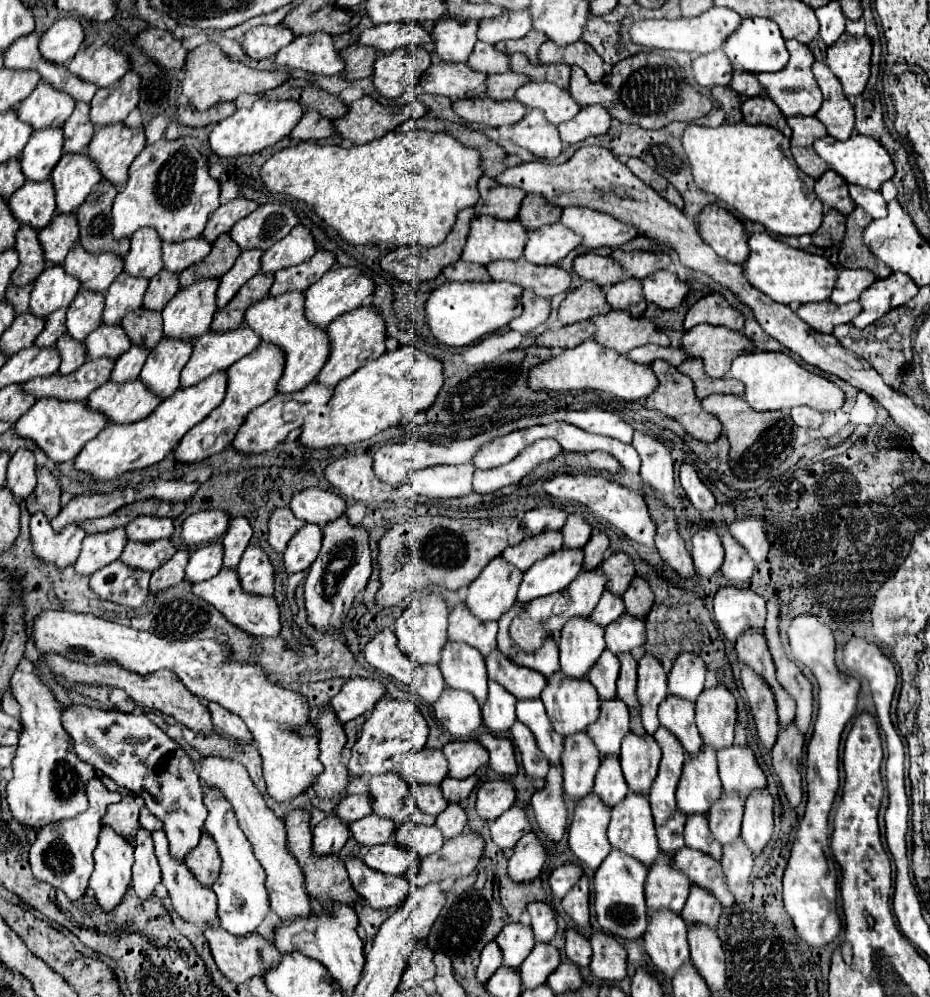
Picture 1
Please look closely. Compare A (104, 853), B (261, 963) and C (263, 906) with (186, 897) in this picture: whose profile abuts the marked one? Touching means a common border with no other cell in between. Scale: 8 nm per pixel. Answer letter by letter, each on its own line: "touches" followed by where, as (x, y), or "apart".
A: apart
B: touches (209, 924)
C: touches (216, 903)

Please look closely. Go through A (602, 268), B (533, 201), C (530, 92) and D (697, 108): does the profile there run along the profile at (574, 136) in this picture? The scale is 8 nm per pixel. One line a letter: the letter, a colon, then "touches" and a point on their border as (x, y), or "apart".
A: apart
B: apart
C: touches (570, 118)
D: touches (601, 105)

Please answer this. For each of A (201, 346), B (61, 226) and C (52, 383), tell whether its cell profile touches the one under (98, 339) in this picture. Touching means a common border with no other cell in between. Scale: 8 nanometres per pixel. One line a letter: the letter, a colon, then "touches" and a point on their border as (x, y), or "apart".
A: apart
B: apart
C: touches (102, 356)

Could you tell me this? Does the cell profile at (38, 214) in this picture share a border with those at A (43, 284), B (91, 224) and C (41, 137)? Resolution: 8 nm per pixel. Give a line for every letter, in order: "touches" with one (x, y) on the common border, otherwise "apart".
A: apart
B: apart
C: touches (37, 180)

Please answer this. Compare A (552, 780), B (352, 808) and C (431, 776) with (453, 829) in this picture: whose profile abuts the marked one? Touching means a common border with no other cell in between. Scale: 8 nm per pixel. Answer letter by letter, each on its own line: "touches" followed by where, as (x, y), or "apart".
A: apart
B: apart
C: apart

